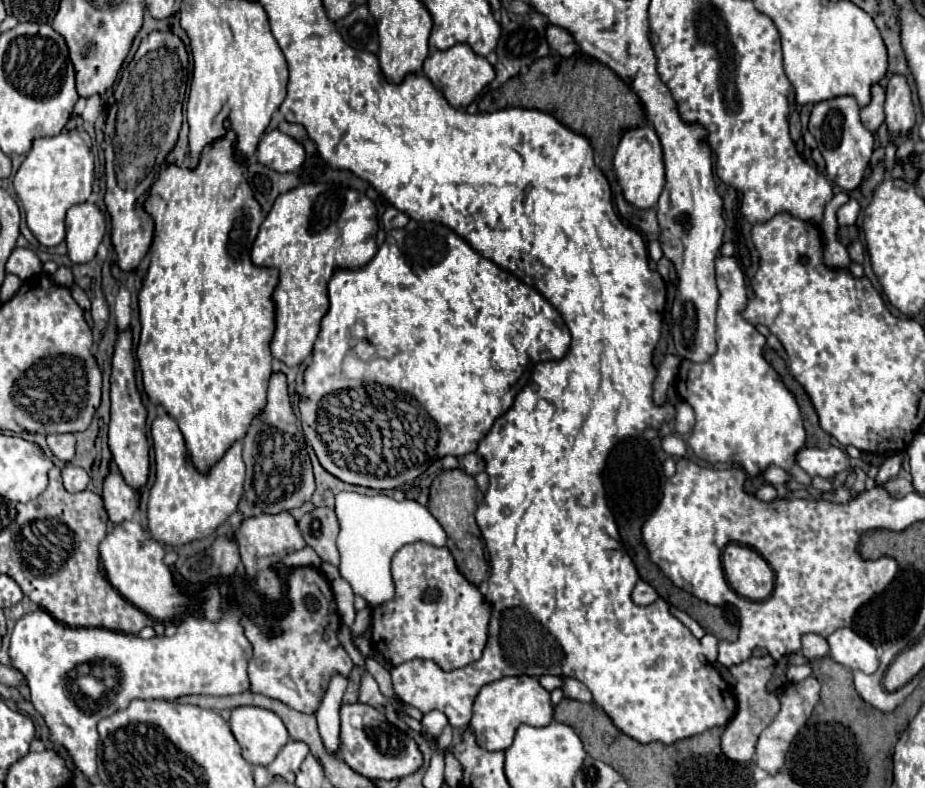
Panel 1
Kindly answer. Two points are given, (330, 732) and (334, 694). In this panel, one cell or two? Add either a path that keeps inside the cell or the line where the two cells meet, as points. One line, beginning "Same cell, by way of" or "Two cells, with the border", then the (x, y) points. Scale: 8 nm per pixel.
Same cell, by way of (330, 713)

